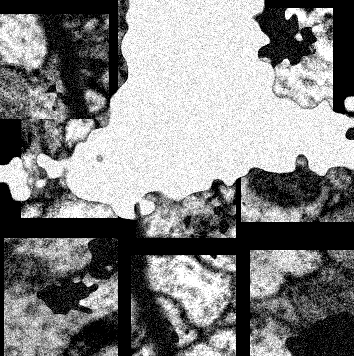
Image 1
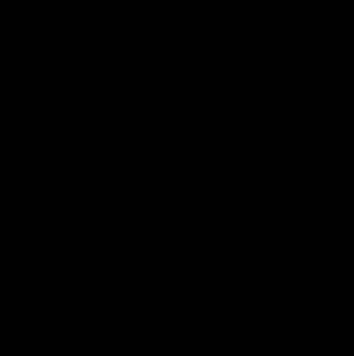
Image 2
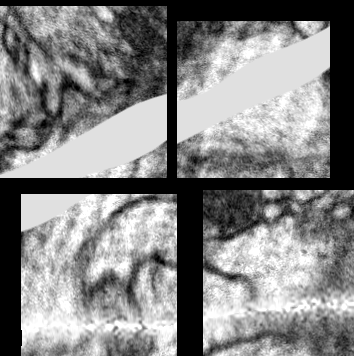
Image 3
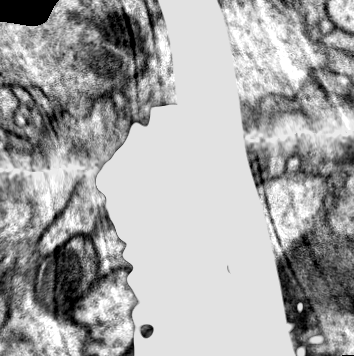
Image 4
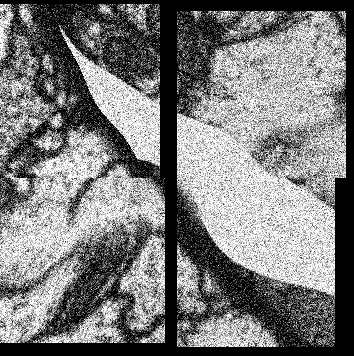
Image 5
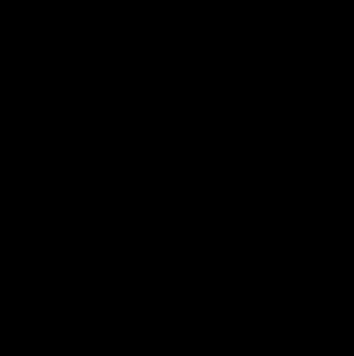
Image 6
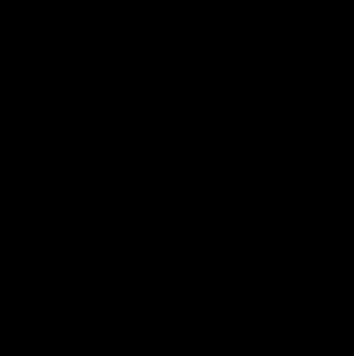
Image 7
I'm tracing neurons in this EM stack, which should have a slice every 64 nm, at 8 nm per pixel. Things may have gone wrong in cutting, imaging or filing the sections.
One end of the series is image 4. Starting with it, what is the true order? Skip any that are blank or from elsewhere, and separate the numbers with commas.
4, 3, 5, 1

